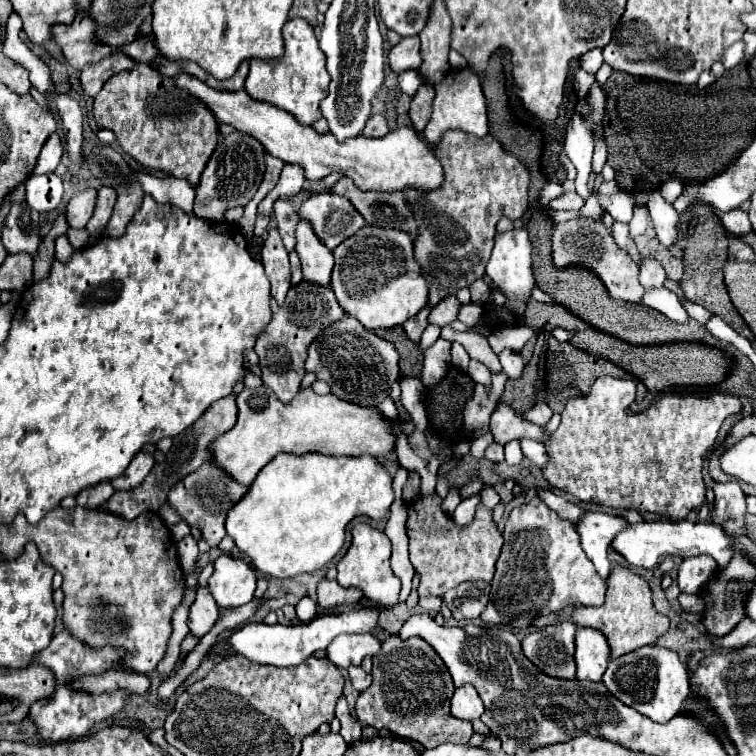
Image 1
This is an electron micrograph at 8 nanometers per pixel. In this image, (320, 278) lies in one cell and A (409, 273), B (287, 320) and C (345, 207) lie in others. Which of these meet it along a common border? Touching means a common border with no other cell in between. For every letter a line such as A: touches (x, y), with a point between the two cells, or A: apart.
A: touches (333, 266)
B: touches (315, 283)
C: touches (315, 235)

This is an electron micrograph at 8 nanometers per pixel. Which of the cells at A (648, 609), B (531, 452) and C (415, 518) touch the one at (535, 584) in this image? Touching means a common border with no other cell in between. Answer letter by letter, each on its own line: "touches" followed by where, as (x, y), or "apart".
A: touches (595, 605)
B: apart
C: touches (497, 558)

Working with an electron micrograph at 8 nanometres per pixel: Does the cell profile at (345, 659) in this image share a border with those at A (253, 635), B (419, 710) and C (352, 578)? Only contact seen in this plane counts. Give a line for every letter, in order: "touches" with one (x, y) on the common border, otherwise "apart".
A: touches (353, 632)
B: touches (380, 649)
C: apart

